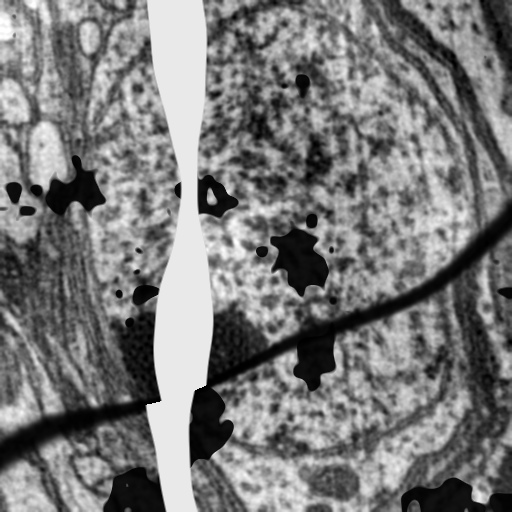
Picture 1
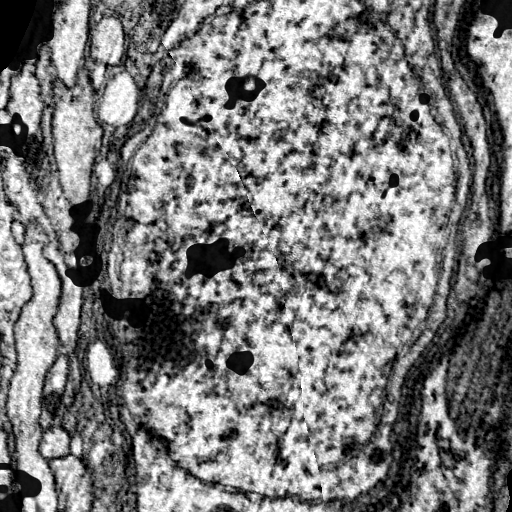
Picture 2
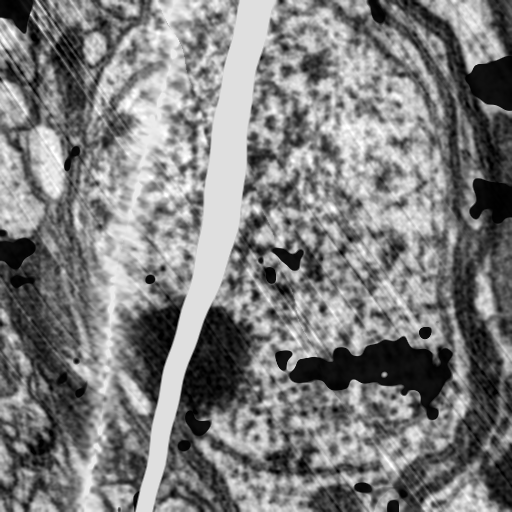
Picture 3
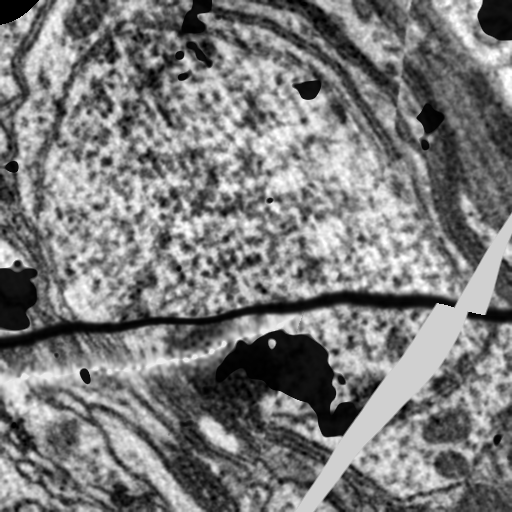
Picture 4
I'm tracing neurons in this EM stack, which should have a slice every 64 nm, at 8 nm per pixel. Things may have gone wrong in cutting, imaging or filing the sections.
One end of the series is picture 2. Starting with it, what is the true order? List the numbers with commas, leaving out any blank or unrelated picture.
2, 4, 1, 3

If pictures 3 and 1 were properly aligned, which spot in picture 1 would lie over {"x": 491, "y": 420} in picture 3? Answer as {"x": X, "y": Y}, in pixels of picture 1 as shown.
{"x": 489, "y": 418}

